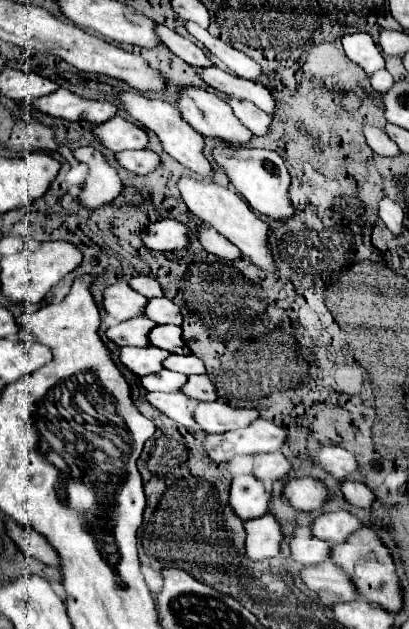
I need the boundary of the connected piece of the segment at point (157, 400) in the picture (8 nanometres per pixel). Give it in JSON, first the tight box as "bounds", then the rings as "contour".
{"bounds":[144,392,196,428],"contour":[[[154,392],[154,394],[146,394],[144,398],[146,398],[146,402],[150,402],[150,406],[154,406],[160,414],[168,416],[170,420],[174,420],[186,428],[196,426],[190,420],[190,408],[194,408],[196,402],[190,400],[188,396],[182,396],[182,392],[174,392],[174,394]]]}

